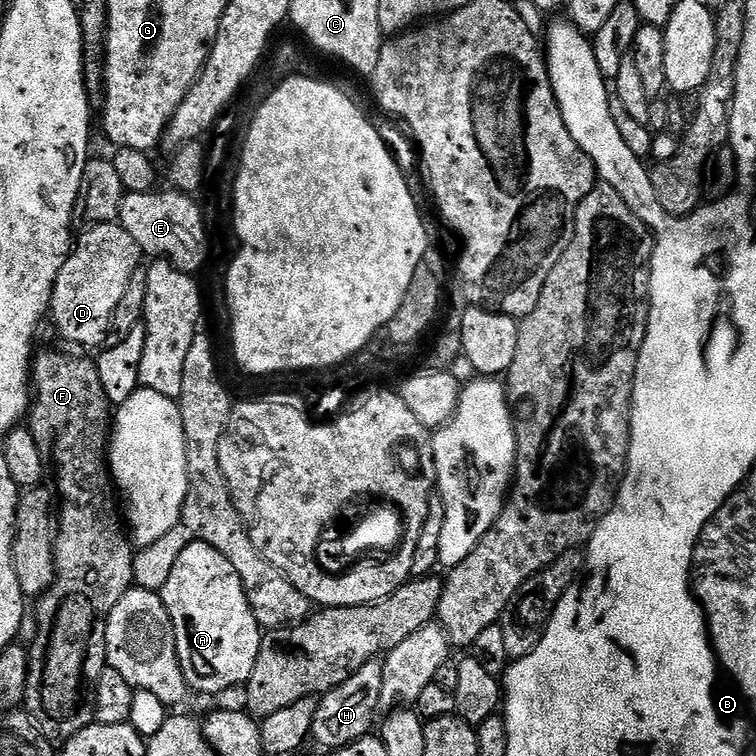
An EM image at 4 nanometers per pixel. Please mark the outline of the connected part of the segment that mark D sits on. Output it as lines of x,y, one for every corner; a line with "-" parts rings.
119,222
93,224
71,245
52,291
50,320
56,323
60,336
72,344
100,350
109,343
114,310
130,286
136,269
141,267
142,253
138,242
126,234

